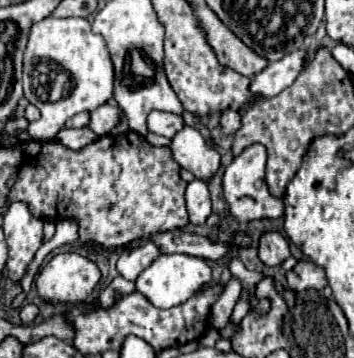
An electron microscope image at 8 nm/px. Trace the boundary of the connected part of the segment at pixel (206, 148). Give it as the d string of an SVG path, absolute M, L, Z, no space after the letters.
M184 127L172 137L172 155L180 167L200 181L210 181L220 169L220 153L196 129Z

